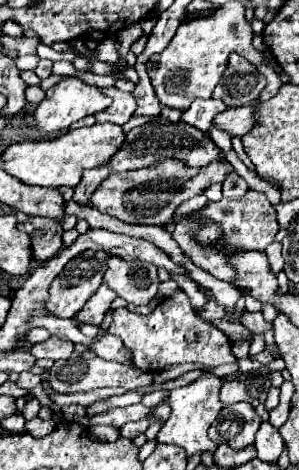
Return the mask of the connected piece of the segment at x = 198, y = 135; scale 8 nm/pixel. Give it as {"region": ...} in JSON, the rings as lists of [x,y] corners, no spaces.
{"region":[[[154,117],[150,123],[144,123],[142,127],[134,127],[130,133],[126,133],[124,143],[120,145],[120,149],[108,159],[108,163],[98,165],[94,169],[84,171],[82,181],[74,187],[74,201],[78,205],[88,203],[88,199],[92,197],[92,193],[96,191],[96,187],[112,173],[124,173],[124,171],[134,171],[134,169],[144,169],[150,165],[156,165],[162,159],[178,159],[182,161],[186,167],[206,167],[210,161],[220,161],[224,159],[224,151],[208,137],[208,133],[188,125],[188,123],[172,123],[166,117]]]}

